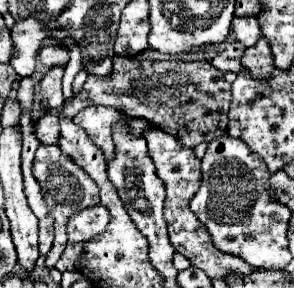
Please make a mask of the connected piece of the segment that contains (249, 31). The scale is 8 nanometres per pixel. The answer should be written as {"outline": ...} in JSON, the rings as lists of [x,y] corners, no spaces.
{"outline":[[[234,16],[232,30],[234,30],[236,40],[246,46],[254,46],[262,38],[262,30],[260,30],[258,20],[240,20],[238,16]]]}

